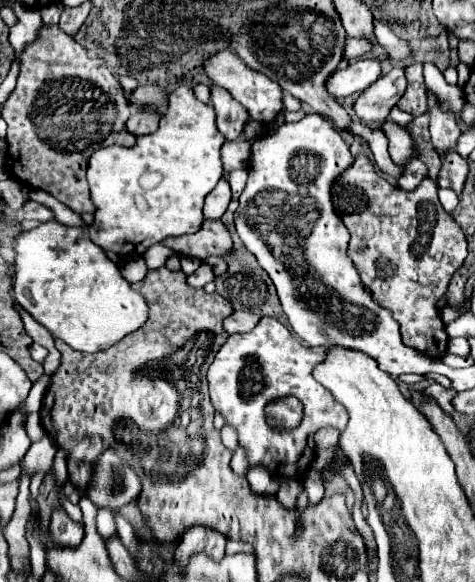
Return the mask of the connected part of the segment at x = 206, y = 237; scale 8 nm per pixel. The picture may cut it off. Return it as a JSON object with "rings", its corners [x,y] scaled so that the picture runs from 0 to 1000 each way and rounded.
{"rings":[[[432,376],[415,400],[385,407],[356,407],[352,414],[339,418],[360,431],[368,431],[373,438],[415,442],[423,448],[440,438],[474,442],[491,435],[491,411],[465,376]]]}

